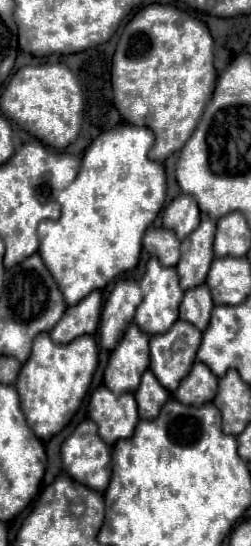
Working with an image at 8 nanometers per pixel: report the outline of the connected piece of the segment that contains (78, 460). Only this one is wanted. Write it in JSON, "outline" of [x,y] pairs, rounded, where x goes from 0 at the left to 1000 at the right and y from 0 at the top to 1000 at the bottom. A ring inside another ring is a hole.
{"outline":[[[363,769],[323,773],[243,817],[243,842],[267,868],[363,897],[418,901],[442,875],[442,824],[394,802]]]}

